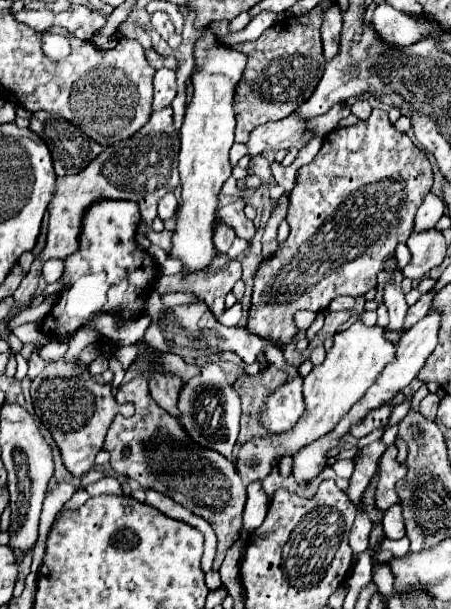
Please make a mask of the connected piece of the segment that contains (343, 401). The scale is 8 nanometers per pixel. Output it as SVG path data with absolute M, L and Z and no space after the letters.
M355 321L351 327L335 335L335 343L327 351L325 361L321 365L315 365L303 379L305 415L301 415L299 423L295 423L291 431L251 437L241 445L235 459L235 469L243 481L263 481L285 455L295 455L299 449L313 443L315 439L331 431L335 423L339 423L345 411L349 411L351 405L365 395L383 367L395 357L395 345L383 337L383 331L383 327L365 327L361 321Z

